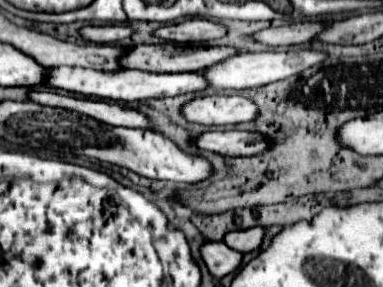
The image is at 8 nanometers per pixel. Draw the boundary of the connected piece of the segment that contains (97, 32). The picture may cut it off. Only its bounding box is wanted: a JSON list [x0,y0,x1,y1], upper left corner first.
[80,25,132,43]

